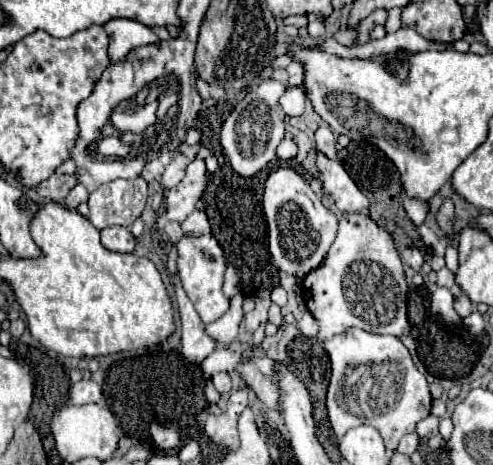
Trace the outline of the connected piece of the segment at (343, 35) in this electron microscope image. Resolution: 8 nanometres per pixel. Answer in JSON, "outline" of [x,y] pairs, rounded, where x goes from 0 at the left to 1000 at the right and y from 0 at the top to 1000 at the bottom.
{"outline":[[[692,62],[692,67],[684,67],[680,75],[675,75],[692,97],[700,97],[700,101],[720,101],[724,92],[724,67],[720,62]]]}

